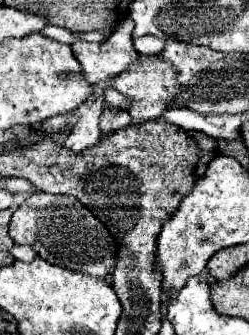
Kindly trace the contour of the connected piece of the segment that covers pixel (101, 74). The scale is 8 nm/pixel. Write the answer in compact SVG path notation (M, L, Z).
M127 18L111 38L107 38L101 44L89 44L89 42L75 42L71 48L75 52L75 58L79 58L83 66L83 74L87 74L87 80L91 84L99 84L103 80L111 80L125 72L137 58L137 50L131 42L131 30L133 22Z

